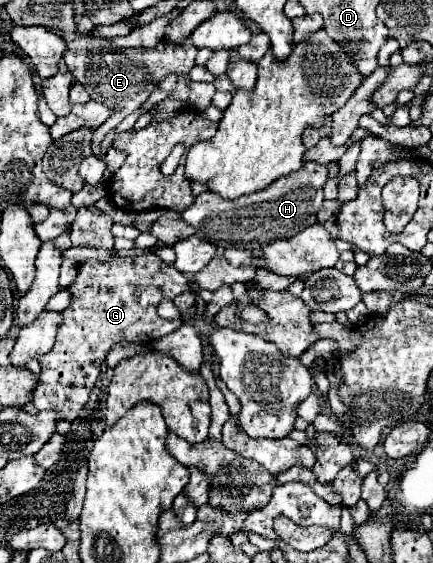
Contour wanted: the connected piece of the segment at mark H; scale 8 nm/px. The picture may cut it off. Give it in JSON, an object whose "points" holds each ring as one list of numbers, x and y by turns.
{"points":[[306,162,292,176,284,176,270,184,266,190,252,196,242,196,236,200,222,200,214,192,202,192,196,196,194,204,178,212,186,224,190,224,202,240,208,240,214,246,222,248,248,248,254,250,254,244,270,244,274,240,286,240,296,232,316,224,316,214,324,202,322,188,328,180,330,164]]}

